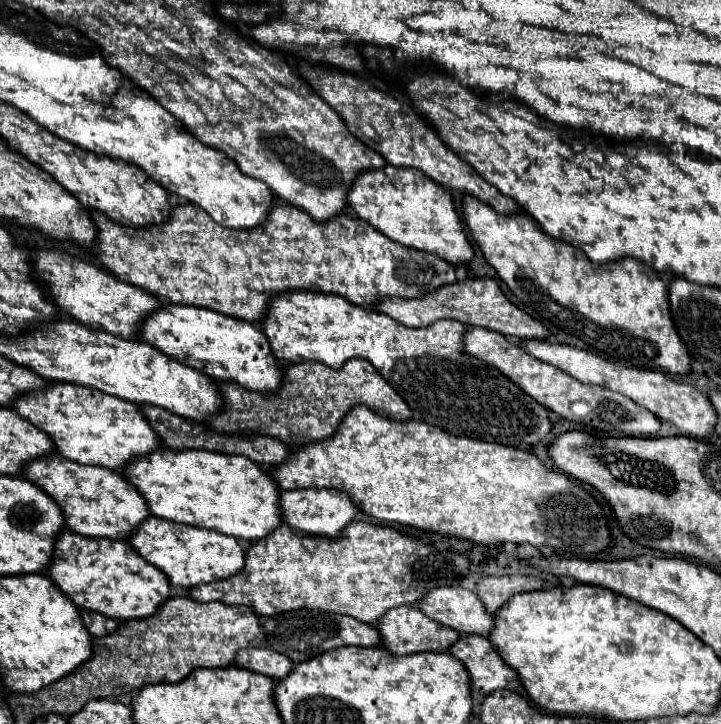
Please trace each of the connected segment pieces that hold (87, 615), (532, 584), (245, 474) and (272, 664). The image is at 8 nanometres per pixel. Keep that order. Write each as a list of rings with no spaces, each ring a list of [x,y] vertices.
[[[81,610],[81,616],[83,616],[83,622],[85,622],[87,630],[93,636],[109,636],[109,632],[117,632],[117,628],[119,628],[119,622],[117,620],[107,618],[103,614],[97,614],[97,612]]]
[[[485,576],[477,582],[477,592],[485,602],[485,608],[489,608],[489,612],[497,612],[517,592],[541,590],[543,584],[545,580],[537,576]]]
[[[159,448],[153,456],[141,456],[137,464],[129,464],[123,474],[145,496],[151,514],[171,522],[217,530],[249,542],[267,538],[283,524],[279,484],[245,456]]]
[[[247,648],[247,650],[239,650],[237,652],[237,660],[239,666],[283,680],[285,676],[289,676],[289,672],[293,670],[293,660],[289,660],[289,656],[279,654],[271,648]]]

